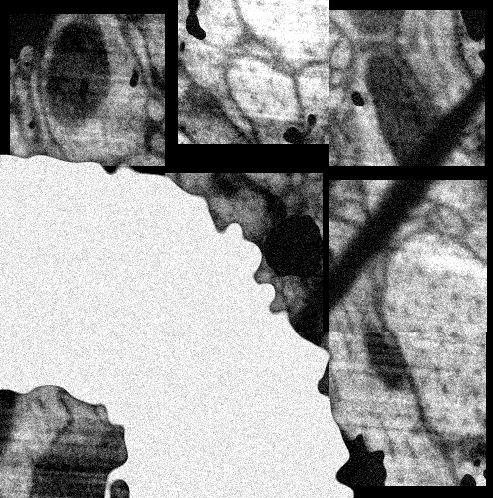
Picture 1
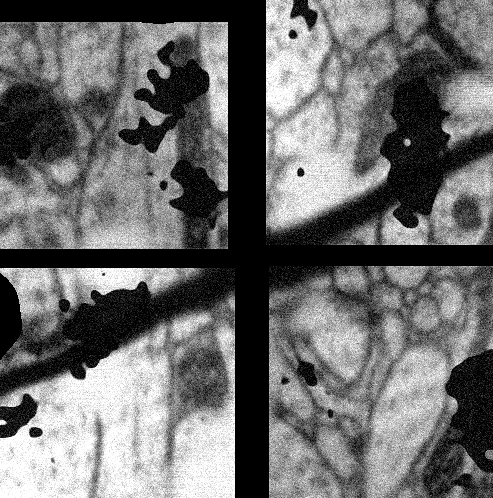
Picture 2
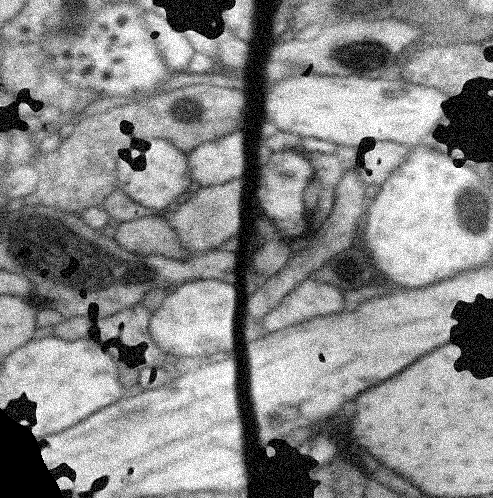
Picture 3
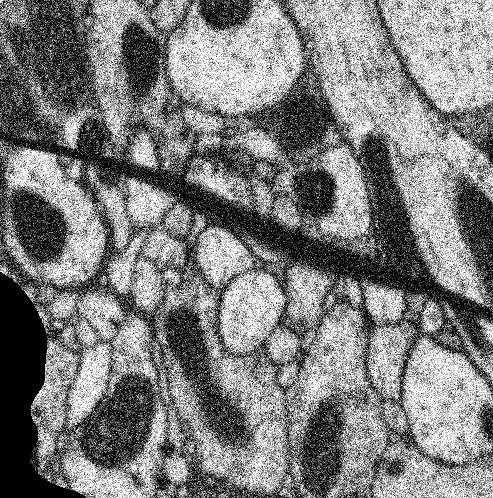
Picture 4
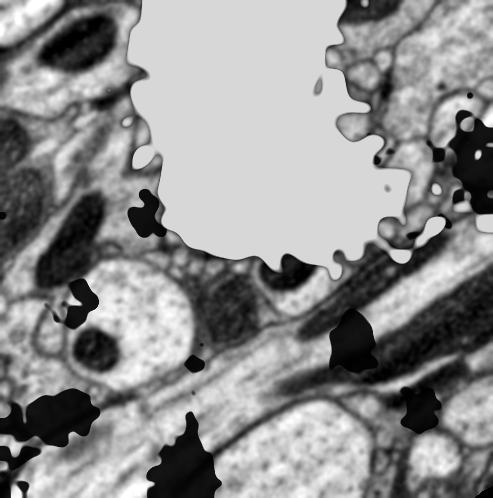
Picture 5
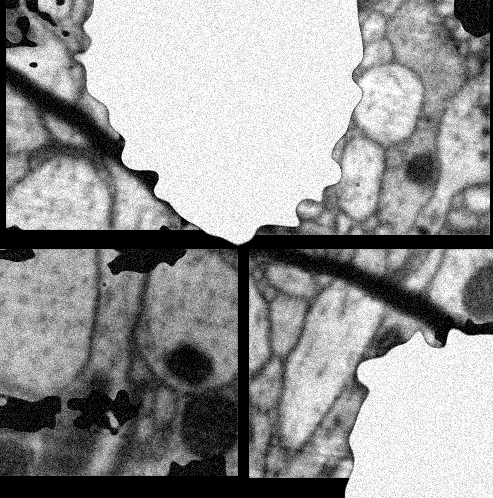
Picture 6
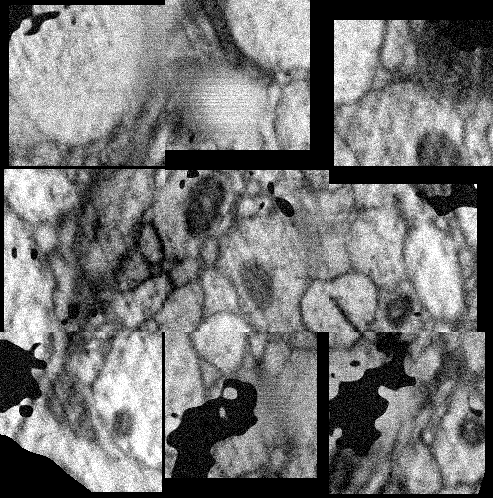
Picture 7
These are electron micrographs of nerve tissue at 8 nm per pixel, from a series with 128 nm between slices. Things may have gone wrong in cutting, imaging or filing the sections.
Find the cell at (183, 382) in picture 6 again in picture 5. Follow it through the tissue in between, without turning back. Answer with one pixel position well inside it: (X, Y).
(126, 323)

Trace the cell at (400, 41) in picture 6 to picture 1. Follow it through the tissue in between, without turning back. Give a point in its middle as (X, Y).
(95, 97)

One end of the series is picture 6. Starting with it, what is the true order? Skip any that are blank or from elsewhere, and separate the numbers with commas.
6, 3, 2, 4, 5, 1, 7

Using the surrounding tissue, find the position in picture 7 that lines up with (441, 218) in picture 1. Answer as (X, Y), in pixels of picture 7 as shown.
(35, 144)

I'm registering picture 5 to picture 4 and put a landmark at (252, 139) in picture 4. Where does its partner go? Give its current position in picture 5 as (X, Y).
(203, 277)

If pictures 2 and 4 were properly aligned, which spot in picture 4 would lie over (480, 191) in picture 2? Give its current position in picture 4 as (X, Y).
(179, 340)

